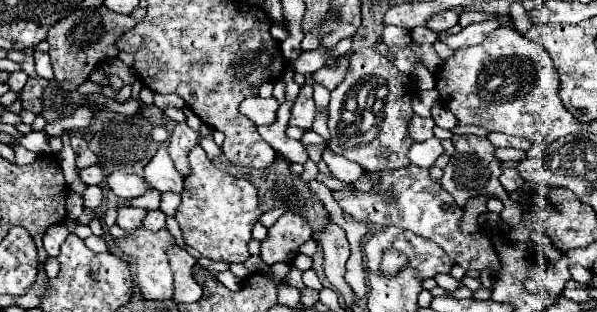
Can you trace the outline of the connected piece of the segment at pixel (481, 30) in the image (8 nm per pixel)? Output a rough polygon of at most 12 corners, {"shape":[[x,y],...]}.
{"shape":[[490,19],[448,35],[450,49],[482,43],[500,23]]}

